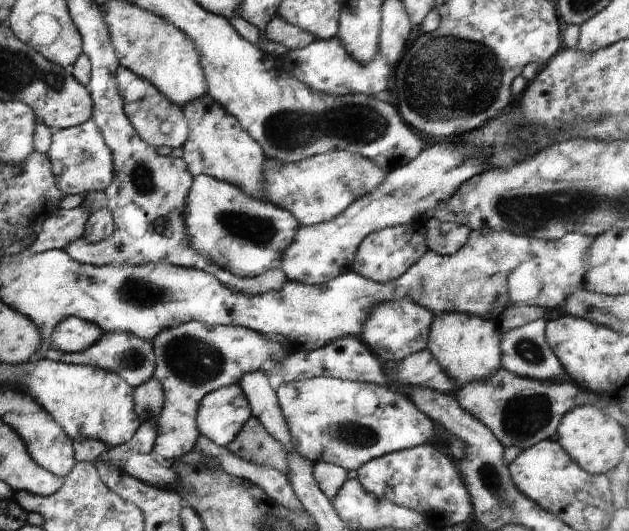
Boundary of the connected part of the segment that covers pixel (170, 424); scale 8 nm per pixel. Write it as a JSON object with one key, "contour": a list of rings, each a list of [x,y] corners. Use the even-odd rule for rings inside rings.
{"contour":[[[196,320],[162,331],[153,343],[158,356],[156,379],[163,383],[166,392],[166,405],[158,418],[159,436],[154,451],[169,461],[179,461],[197,448],[197,441],[202,435],[198,425],[200,407],[211,393],[239,384],[247,374],[263,370],[267,362],[277,362],[285,351],[275,339],[268,339],[258,331],[238,326],[211,326]]]}

